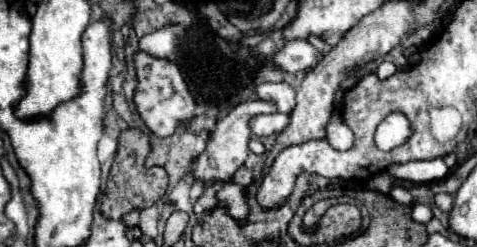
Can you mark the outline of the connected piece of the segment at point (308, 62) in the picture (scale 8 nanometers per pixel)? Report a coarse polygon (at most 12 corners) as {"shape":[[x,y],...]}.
{"shape":[[287,41],[273,65],[287,73],[313,67],[323,55],[309,41]]}

